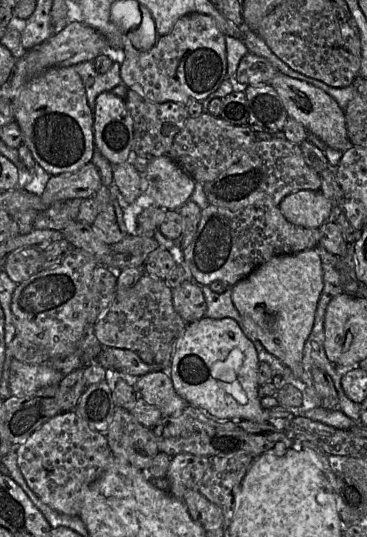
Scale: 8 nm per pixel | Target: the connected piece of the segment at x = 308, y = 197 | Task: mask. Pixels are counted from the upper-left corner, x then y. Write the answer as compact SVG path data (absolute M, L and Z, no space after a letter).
M319 190L292 192L282 199L279 208L290 223L305 228L320 228L334 216L334 204Z

